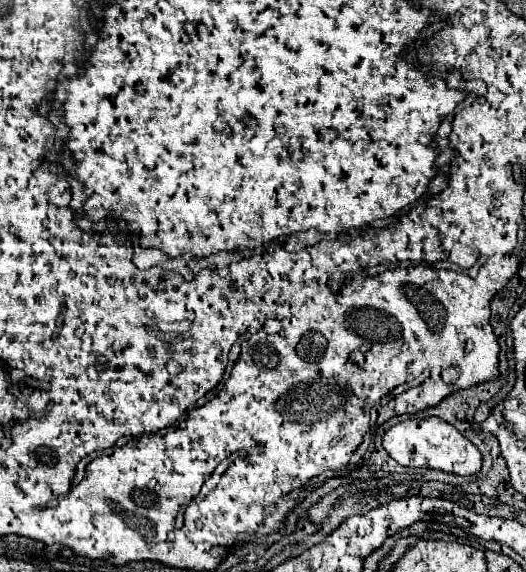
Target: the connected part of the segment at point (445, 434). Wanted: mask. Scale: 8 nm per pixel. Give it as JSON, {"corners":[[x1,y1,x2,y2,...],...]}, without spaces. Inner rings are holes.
{"corners":[[438,417,406,419,386,431,382,445,388,455,404,467,426,467,454,475,476,475,482,469,480,451,462,433,448,423,442,423]]}

